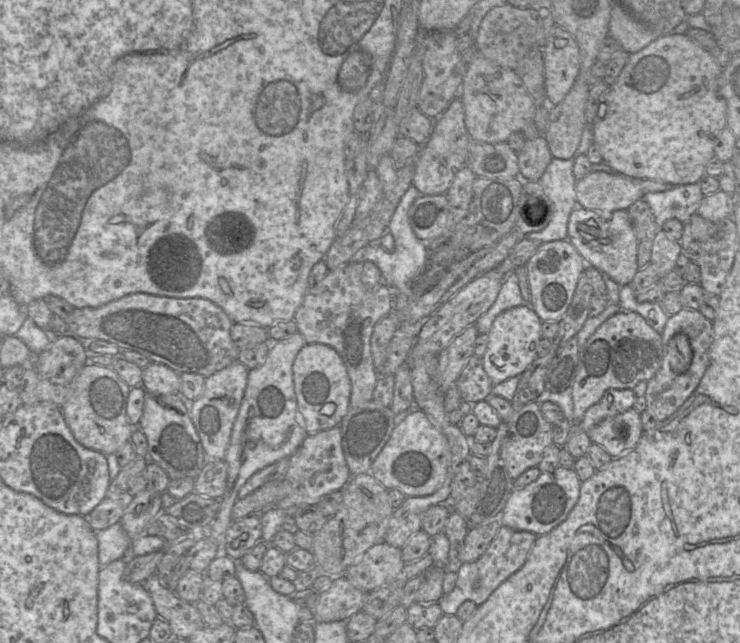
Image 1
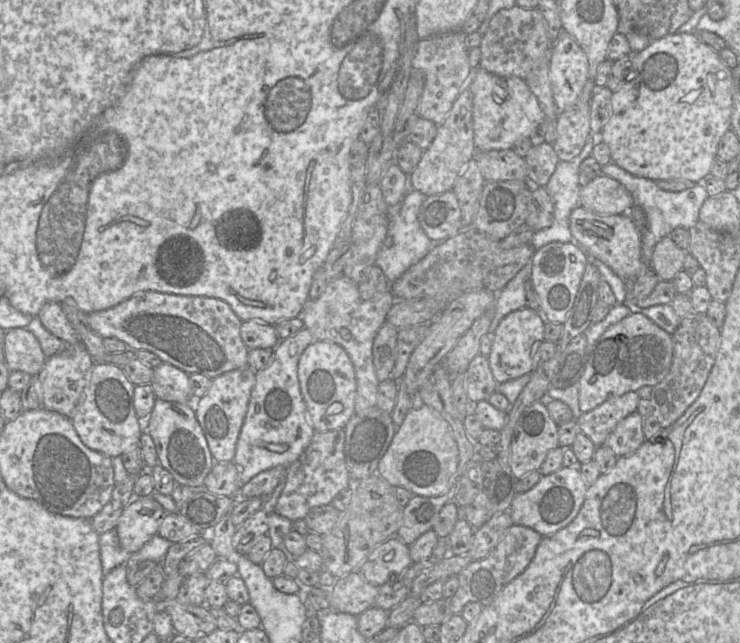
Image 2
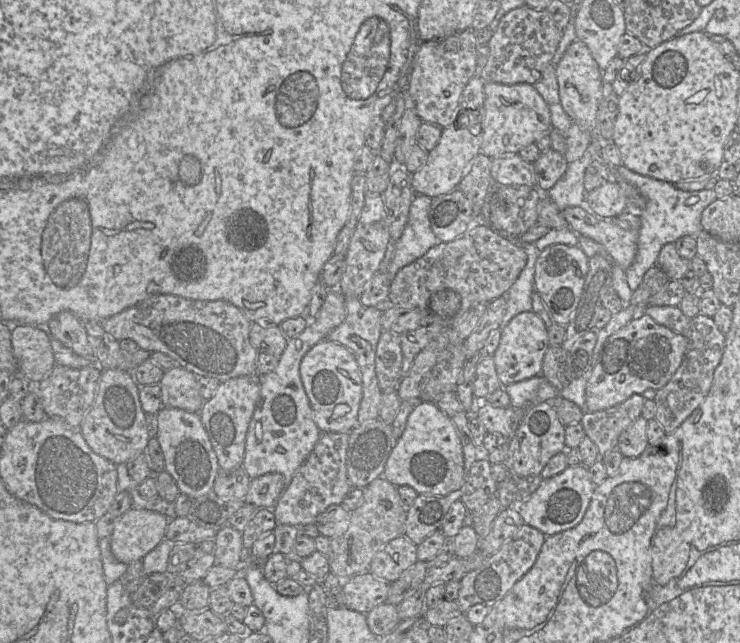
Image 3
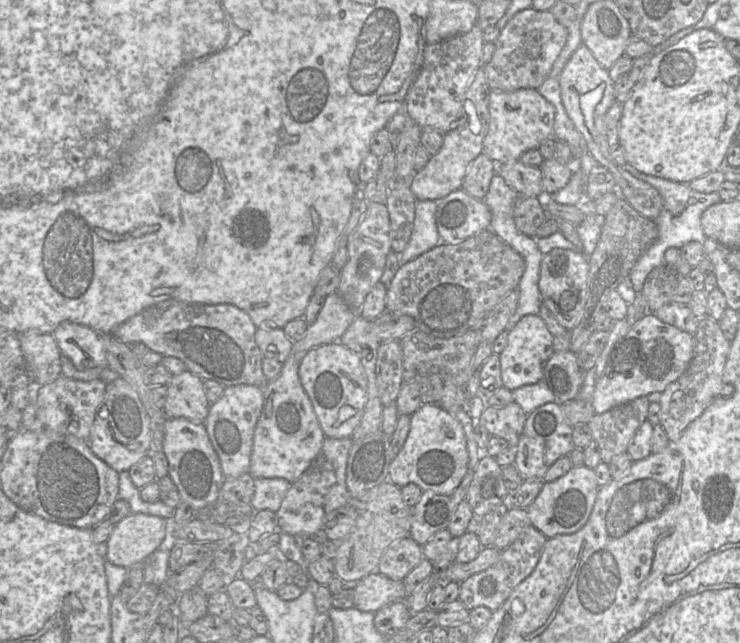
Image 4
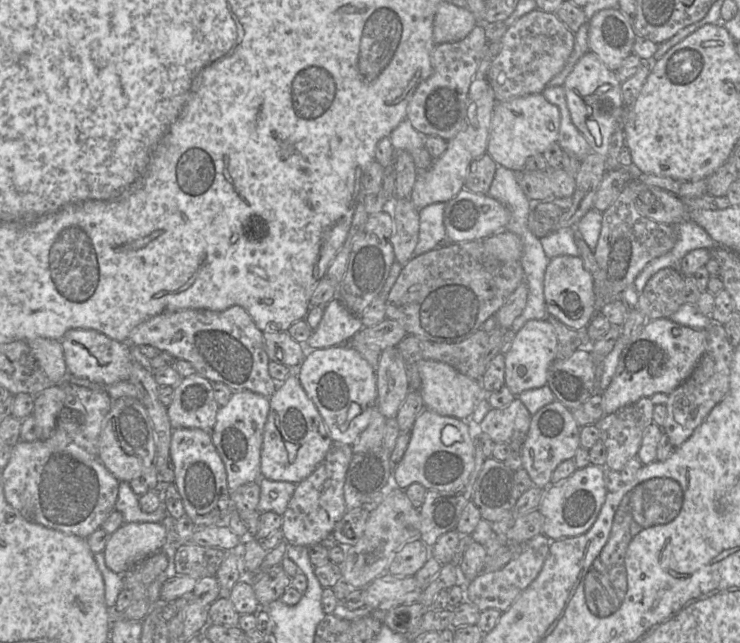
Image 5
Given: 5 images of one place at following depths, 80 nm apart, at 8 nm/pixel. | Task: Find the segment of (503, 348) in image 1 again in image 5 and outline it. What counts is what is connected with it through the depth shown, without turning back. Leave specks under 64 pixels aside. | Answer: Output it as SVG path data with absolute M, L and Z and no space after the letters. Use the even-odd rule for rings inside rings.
M529 320L516 332L511 349L505 356L505 385L517 397L525 390L547 385L547 373L556 359L557 339L553 326L547 320Z

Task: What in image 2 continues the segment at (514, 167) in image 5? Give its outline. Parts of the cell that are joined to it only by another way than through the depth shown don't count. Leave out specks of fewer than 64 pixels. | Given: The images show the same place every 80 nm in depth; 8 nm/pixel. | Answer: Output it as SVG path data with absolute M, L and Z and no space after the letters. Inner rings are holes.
M477 68L468 81L473 94L474 144L478 151L512 149L523 138L529 138L536 128L540 128L546 115L537 97L522 78L500 77Z

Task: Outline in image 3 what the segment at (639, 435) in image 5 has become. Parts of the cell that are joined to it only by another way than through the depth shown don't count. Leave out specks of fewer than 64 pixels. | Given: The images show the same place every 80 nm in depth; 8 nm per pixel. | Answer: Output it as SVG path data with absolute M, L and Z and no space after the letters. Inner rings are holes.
M634 394L624 402L594 413L584 412L580 424L603 456L617 449L620 435L641 416L645 398Z

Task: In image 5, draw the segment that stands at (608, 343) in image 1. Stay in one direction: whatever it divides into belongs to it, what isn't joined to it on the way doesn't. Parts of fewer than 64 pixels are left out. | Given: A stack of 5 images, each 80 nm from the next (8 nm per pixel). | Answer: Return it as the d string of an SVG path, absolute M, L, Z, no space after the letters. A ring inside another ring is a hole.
M669 318L647 320L639 335L623 349L611 383L601 393L604 415L656 393L671 393L691 376L706 346L706 329L694 329Z

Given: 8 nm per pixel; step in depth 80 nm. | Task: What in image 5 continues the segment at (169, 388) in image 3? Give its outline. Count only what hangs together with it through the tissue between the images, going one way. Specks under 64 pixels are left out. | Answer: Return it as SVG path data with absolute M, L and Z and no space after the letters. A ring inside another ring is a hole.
M195 373L174 387L167 413L173 429L199 428L210 433L219 407L211 381Z

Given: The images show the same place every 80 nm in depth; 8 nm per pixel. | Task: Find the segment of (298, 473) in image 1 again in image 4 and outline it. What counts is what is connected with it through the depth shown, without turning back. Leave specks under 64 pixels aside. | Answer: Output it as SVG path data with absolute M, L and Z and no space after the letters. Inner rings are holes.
M325 437L321 450L301 477L291 484L276 512L279 531L293 536L309 537L323 530L326 517L334 510L348 505L349 492L346 486L346 469L351 438Z

